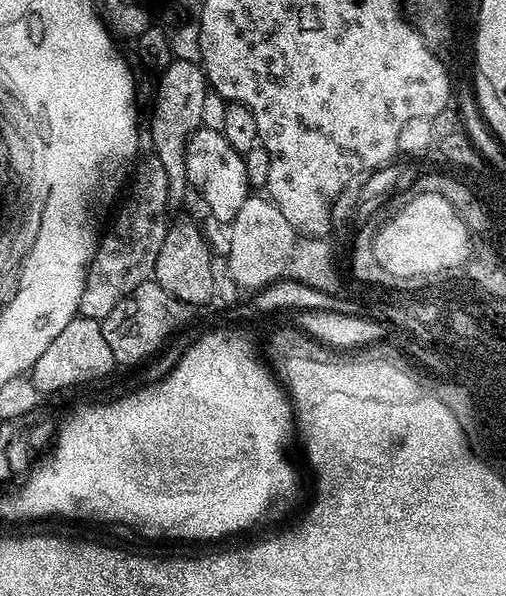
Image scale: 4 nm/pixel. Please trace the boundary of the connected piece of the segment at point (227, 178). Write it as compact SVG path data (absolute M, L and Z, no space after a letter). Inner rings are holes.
M204 125L188 138L186 169L189 184L204 194L204 203L212 210L213 217L221 219L225 225L231 224L250 196L243 154L235 151L219 130L211 131L208 125Z

